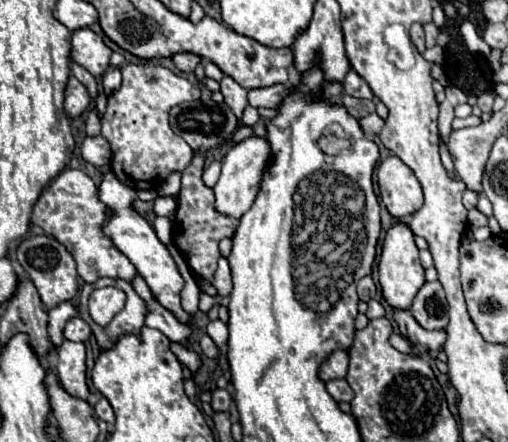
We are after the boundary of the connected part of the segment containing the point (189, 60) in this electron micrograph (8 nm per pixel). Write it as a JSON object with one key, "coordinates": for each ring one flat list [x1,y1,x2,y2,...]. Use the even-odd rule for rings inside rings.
{"coordinates":[[175,54,173,62,175,62,177,70,181,70,181,72,193,72,195,66,201,62,201,58,195,56,195,54]]}

